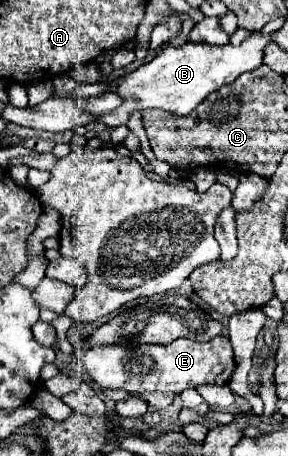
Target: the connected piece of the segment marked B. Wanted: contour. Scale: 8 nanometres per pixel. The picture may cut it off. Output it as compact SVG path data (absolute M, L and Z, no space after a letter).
M259 31L251 33L241 45L205 45L205 43L199 43L199 45L193 45L193 43L185 43L181 47L163 47L153 61L149 63L143 63L141 67L137 67L135 71L131 71L129 75L125 75L117 87L117 93L123 95L123 107L119 107L119 111L111 111L111 115L103 115L103 121L105 125L109 127L117 127L117 125L125 125L127 123L127 117L135 111L135 109L163 109L163 111L169 111L169 113L177 113L177 115L189 115L199 103L203 103L207 99L207 95L211 95L213 91L217 91L221 85L227 85L227 83L233 83L241 73L247 73L247 71L253 71L261 65L263 61L263 49L271 43L271 35L263 35Z

